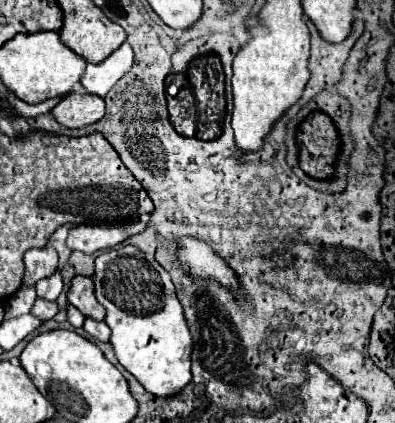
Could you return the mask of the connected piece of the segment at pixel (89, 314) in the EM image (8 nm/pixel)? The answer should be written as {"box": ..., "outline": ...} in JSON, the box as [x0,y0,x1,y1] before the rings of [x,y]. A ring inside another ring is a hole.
{"box":[69,275,105,321],"outline":[[[79,275],[73,279],[71,289],[69,289],[69,303],[73,307],[77,307],[87,319],[97,319],[97,321],[105,319],[105,309],[95,299],[91,277]]]}

